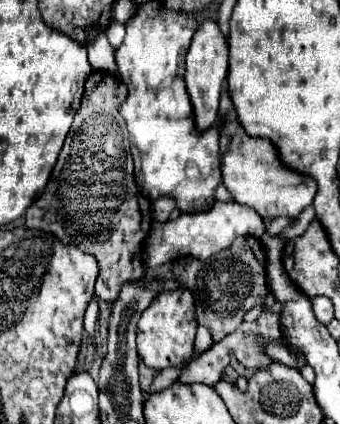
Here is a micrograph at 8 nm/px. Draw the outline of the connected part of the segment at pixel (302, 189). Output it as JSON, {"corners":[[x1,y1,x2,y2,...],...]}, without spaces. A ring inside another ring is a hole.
{"corners":[[226,82,221,91,220,112,226,116,226,124,220,132,222,134,220,154,222,154,222,182,228,188,228,192,234,196,236,202,256,210,264,220,274,220,278,216,296,218,304,208,313,203,317,192,316,181,306,174,298,174,285,167,282,160,278,160,278,150,270,140,252,138,244,132,244,128,234,116]]}

